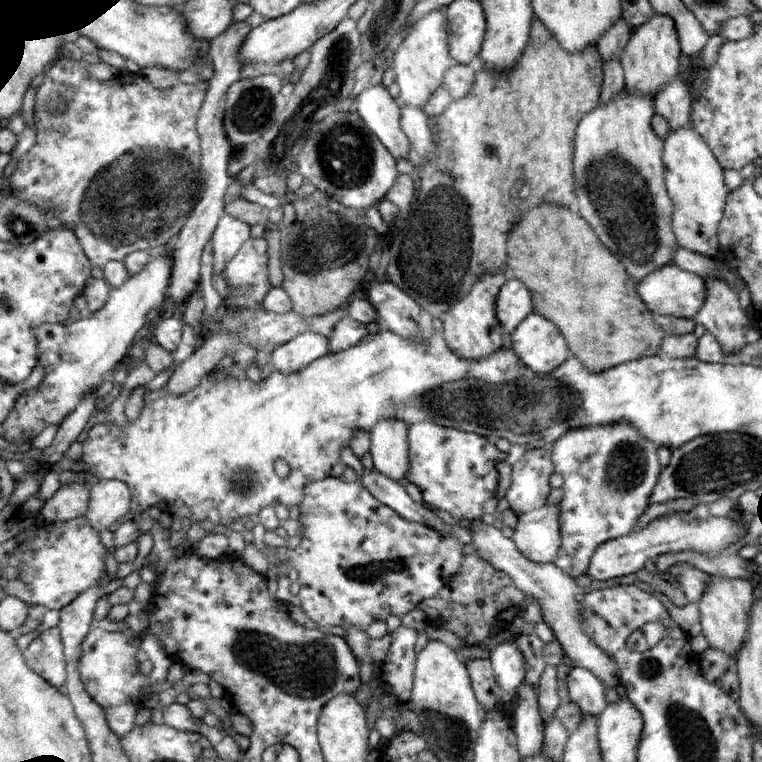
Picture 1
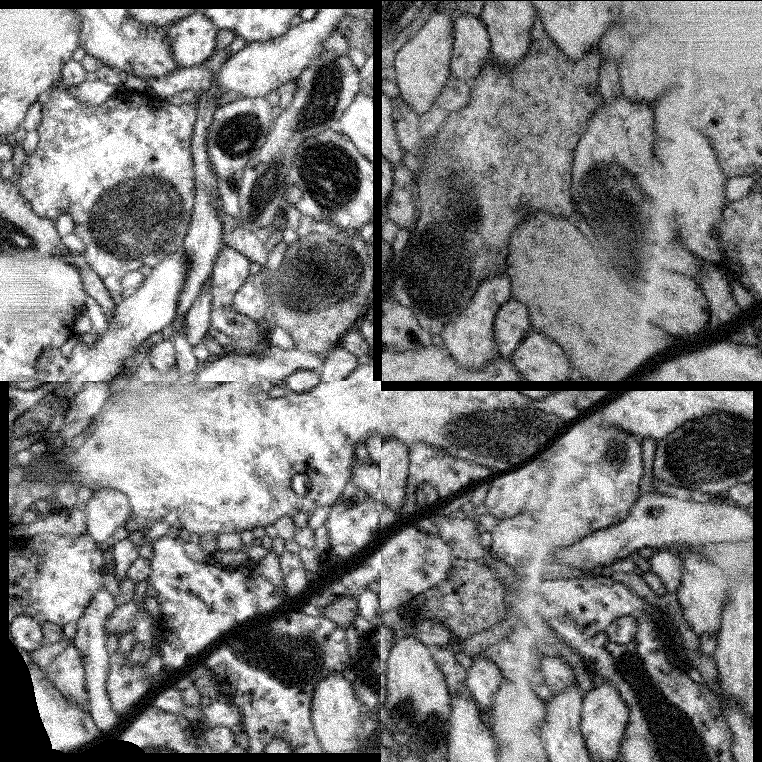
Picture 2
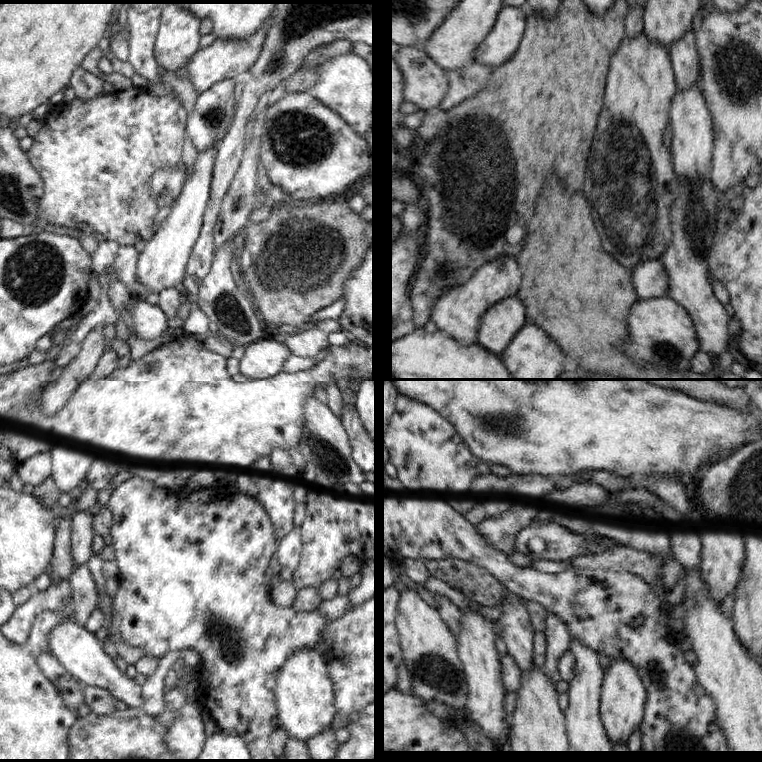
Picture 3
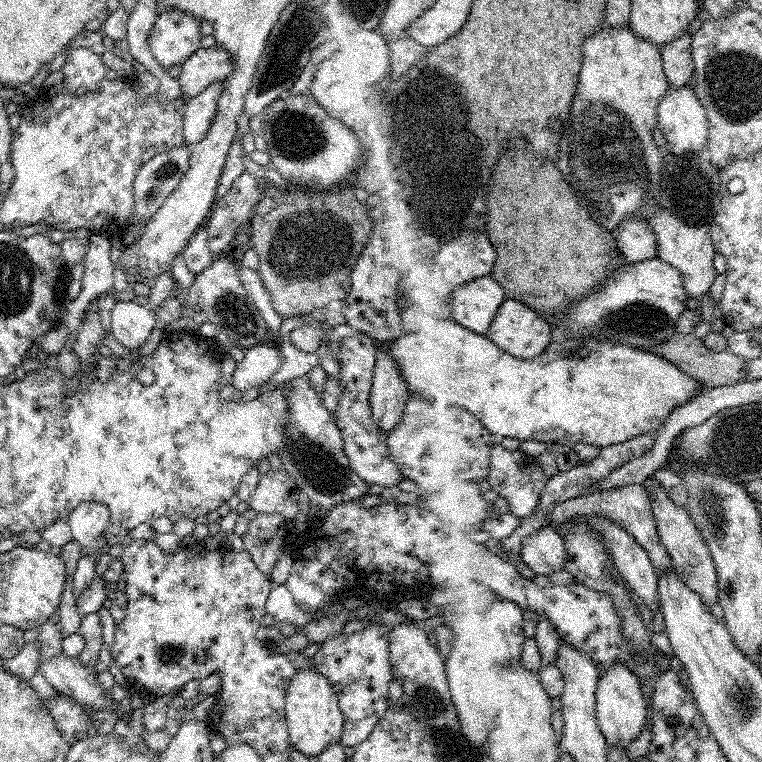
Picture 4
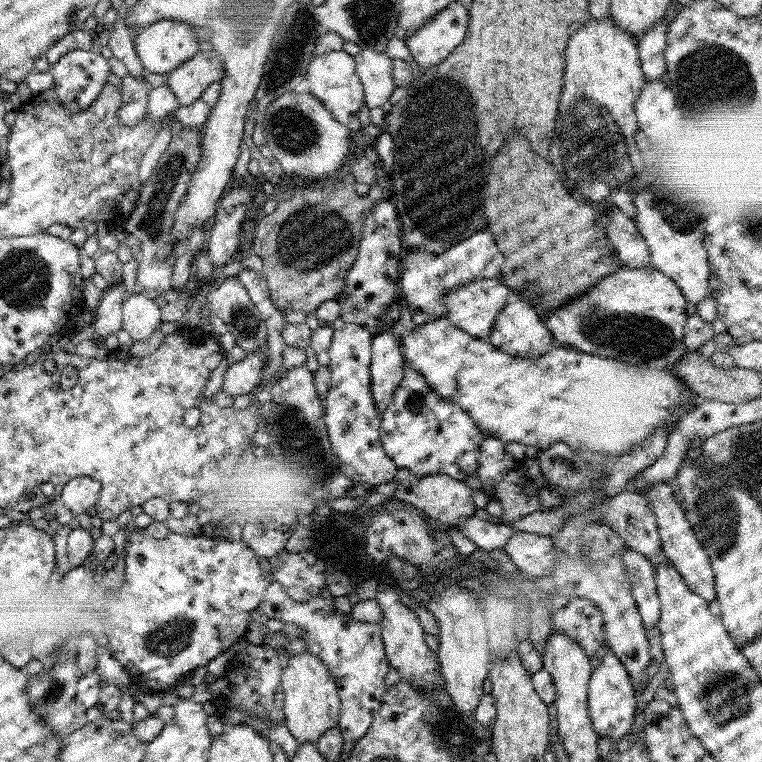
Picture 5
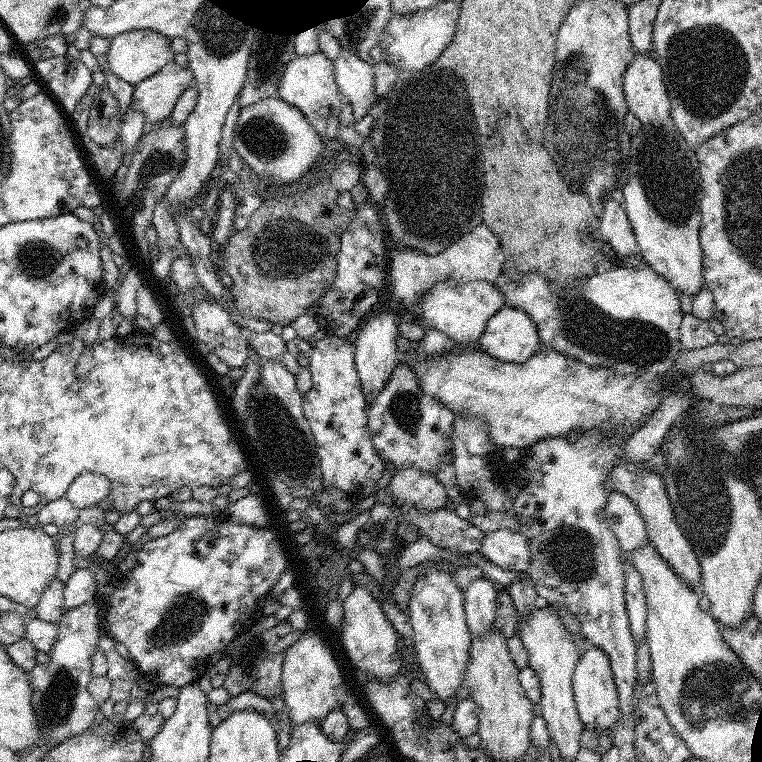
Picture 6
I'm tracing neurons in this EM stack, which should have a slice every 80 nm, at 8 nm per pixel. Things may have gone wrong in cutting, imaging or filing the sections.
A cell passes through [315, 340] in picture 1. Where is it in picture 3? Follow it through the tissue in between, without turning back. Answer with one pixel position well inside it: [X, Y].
[265, 359]

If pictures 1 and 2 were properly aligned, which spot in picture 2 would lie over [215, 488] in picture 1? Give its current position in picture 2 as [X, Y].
[230, 503]

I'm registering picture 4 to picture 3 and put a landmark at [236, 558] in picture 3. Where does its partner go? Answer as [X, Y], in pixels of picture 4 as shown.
[233, 607]

